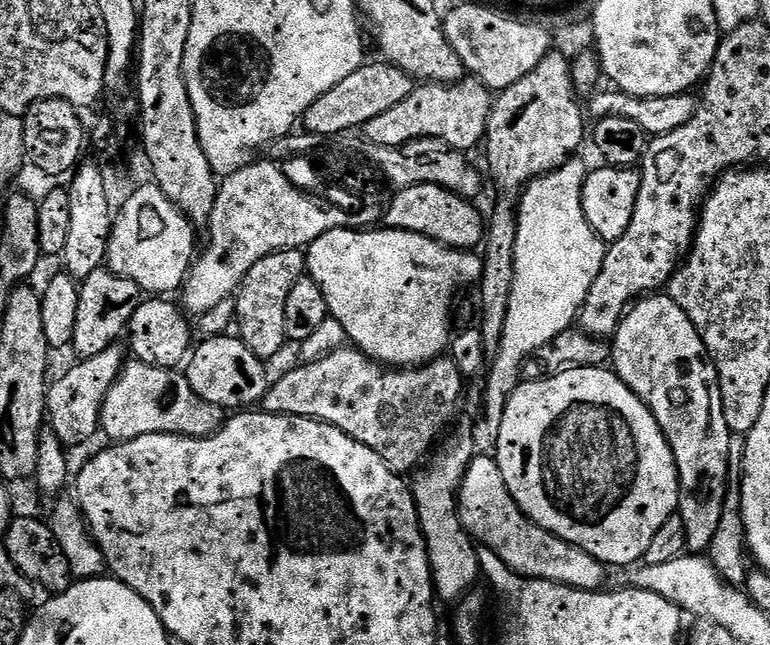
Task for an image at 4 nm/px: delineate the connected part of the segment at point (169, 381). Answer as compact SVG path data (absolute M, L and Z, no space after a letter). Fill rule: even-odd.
M137 359L125 363L119 378L106 394L100 411L103 435L108 435L112 442L163 432L171 436L213 436L224 426L225 409L214 406L214 402L198 398L188 376L182 373L180 370L150 366Z

